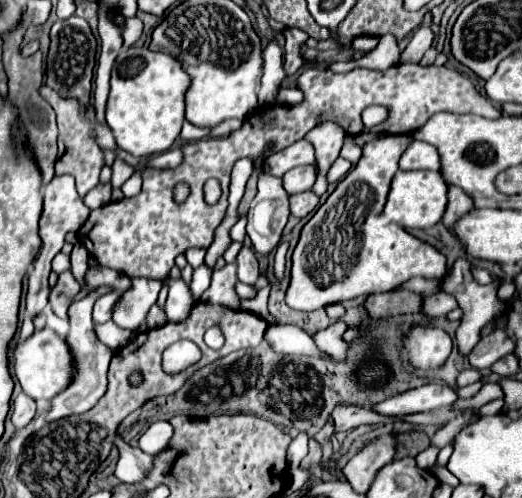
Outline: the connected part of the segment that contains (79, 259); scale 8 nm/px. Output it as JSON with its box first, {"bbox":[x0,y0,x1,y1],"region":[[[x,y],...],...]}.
{"bbox":[71,242,89,290],"region":[[[77,242],[73,246],[73,252],[71,252],[71,272],[73,276],[77,278],[81,290],[85,288],[85,272],[87,272],[87,258],[89,258],[89,252],[85,250],[85,246],[81,242]]]}

